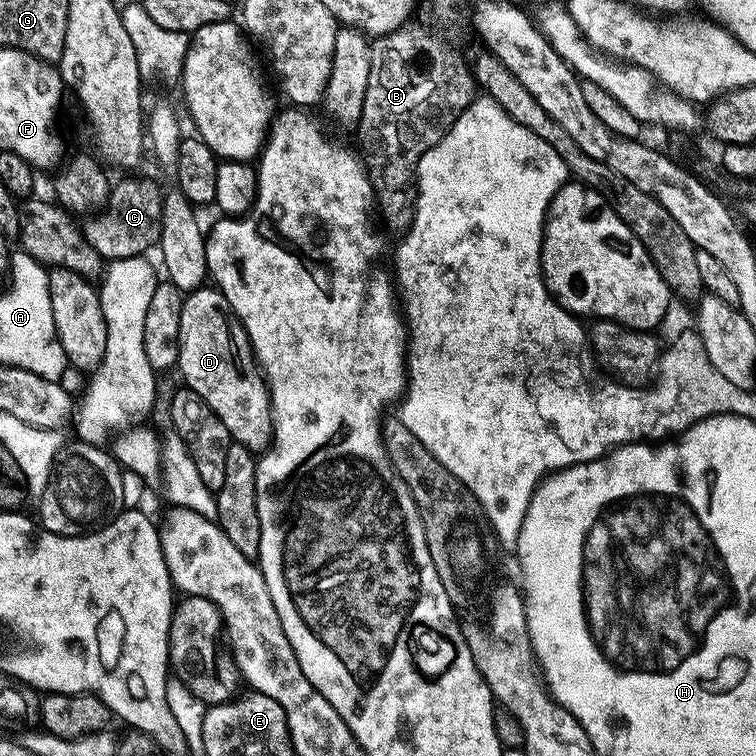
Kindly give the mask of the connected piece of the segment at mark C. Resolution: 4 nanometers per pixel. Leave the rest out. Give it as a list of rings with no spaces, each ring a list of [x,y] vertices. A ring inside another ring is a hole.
[[[128,174],[125,180],[116,180],[108,195],[108,206],[103,212],[93,215],[83,225],[84,236],[96,248],[105,261],[111,262],[143,256],[160,238],[160,220],[164,216],[164,196],[152,180],[144,176]],[[88,224],[88,225],[86,225]]]

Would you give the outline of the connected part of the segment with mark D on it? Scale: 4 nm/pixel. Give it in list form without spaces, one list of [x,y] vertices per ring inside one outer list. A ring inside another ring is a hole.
[[[201,286],[184,296],[178,372],[184,375],[183,383],[210,406],[212,413],[222,422],[222,426],[226,426],[235,443],[246,446],[254,454],[263,453],[271,445],[272,397],[268,395],[268,382],[256,362],[256,355],[252,352],[252,344],[243,324],[234,314],[230,302],[226,302],[226,298],[215,286]]]

